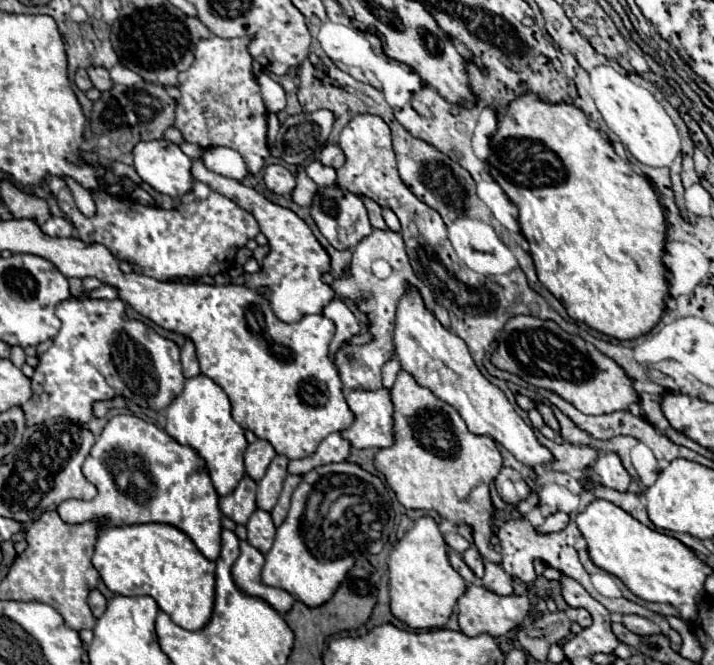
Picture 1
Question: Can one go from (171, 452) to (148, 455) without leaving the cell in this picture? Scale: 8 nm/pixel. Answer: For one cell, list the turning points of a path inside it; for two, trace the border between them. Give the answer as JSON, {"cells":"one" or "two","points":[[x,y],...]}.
{"cells":"one","points":[[161,456]]}

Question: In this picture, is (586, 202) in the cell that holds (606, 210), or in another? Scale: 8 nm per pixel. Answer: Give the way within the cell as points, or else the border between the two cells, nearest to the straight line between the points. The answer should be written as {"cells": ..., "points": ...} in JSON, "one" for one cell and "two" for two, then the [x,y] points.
{"cells":"one","points":[[597,204]]}

